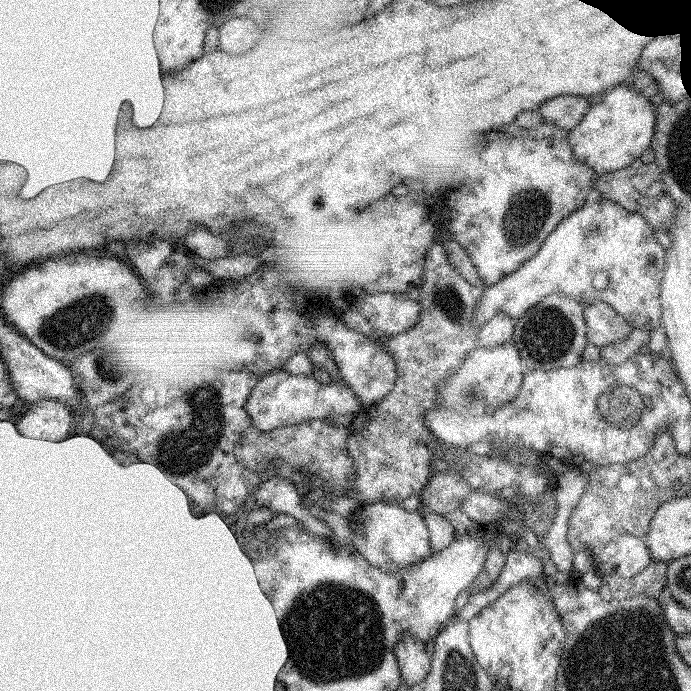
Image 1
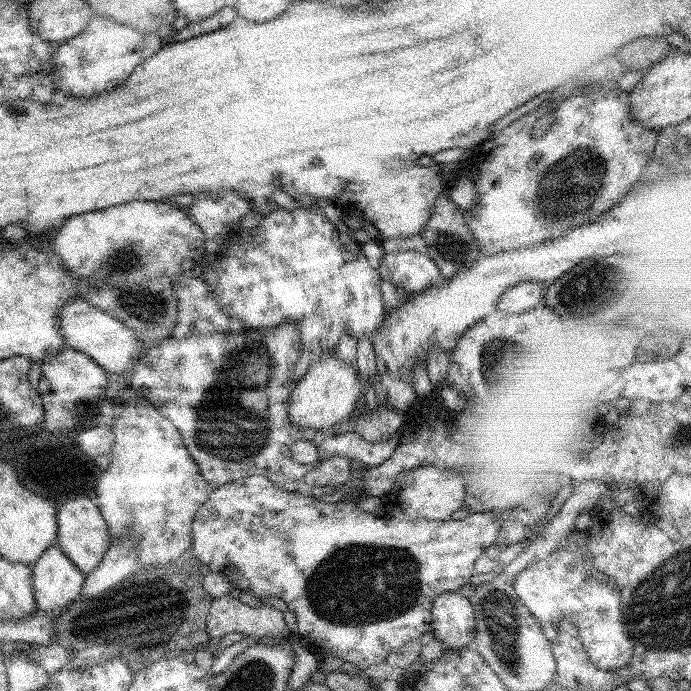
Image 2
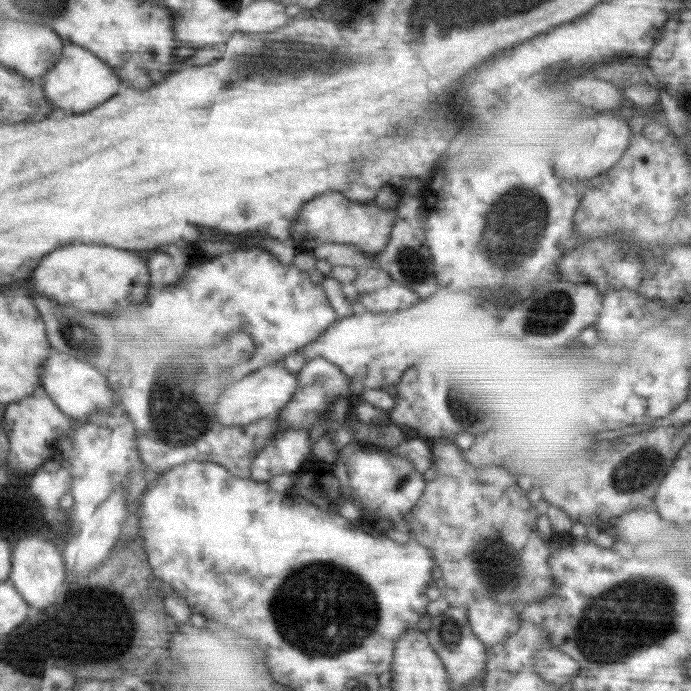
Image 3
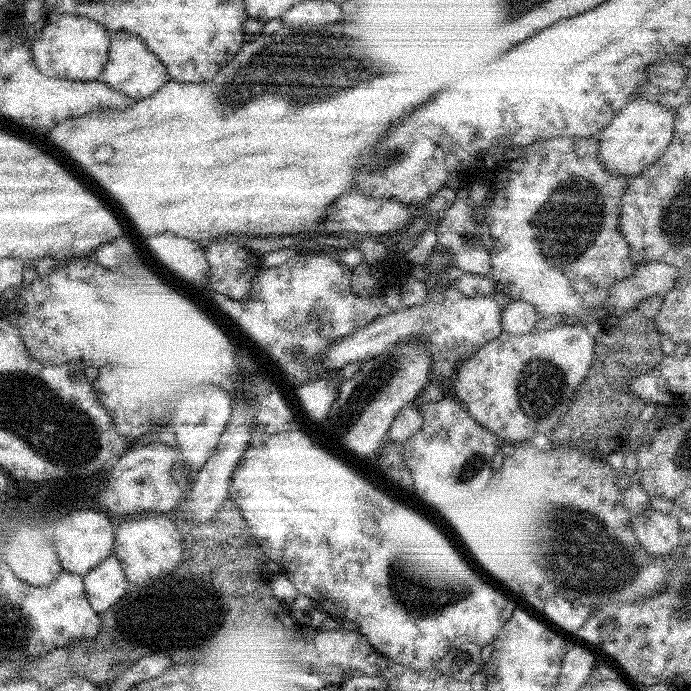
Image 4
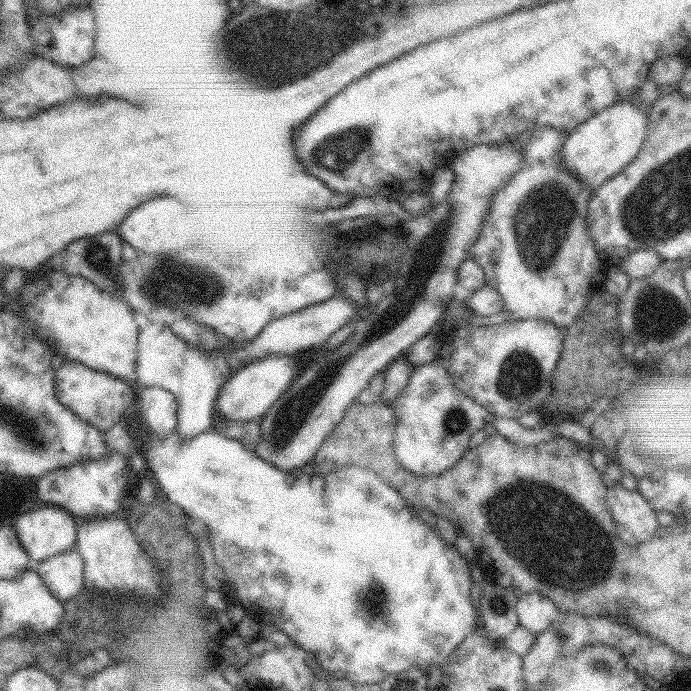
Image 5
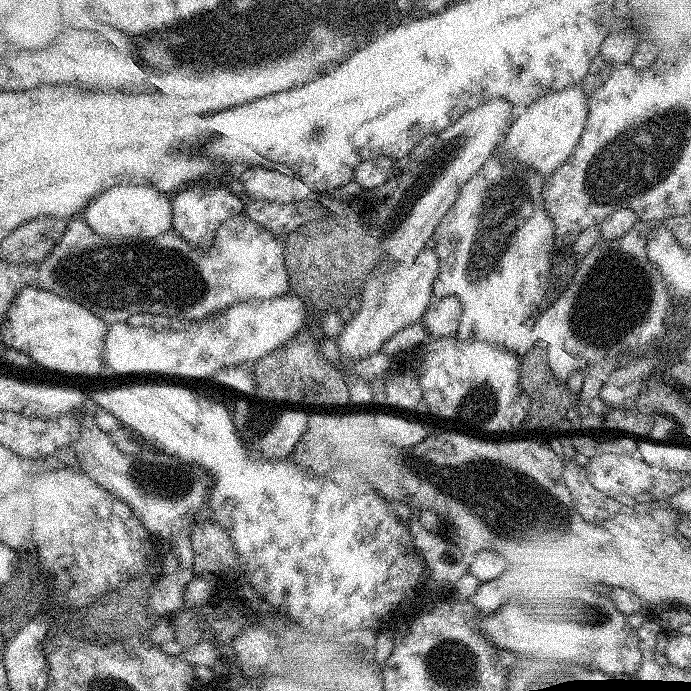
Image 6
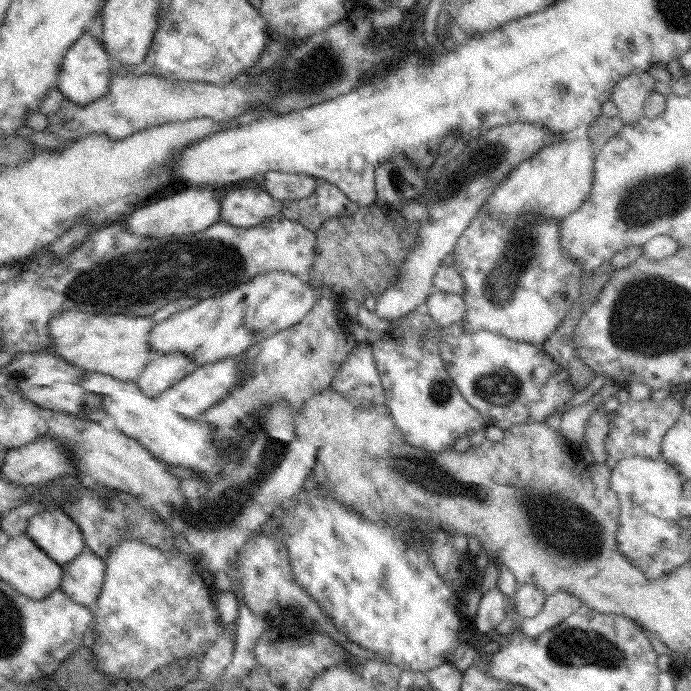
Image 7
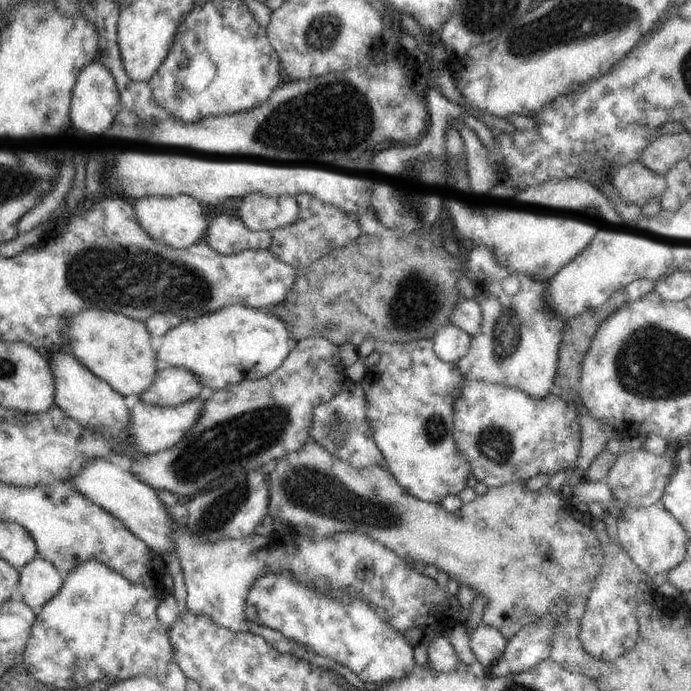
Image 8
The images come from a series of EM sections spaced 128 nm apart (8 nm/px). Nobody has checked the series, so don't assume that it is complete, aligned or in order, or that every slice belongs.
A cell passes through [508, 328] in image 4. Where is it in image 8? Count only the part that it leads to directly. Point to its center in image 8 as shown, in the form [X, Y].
[450, 344]

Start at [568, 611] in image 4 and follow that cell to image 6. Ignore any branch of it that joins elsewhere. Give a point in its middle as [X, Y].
[486, 565]

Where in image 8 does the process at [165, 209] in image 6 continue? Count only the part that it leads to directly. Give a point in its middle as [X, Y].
[177, 223]

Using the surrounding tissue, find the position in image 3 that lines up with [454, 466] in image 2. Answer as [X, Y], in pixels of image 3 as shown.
[414, 469]

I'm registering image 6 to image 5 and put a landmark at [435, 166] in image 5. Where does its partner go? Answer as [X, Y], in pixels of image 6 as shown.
[405, 147]

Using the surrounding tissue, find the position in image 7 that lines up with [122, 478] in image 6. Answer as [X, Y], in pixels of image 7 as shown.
[179, 527]

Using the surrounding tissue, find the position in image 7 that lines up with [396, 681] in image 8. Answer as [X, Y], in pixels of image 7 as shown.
[454, 657]

